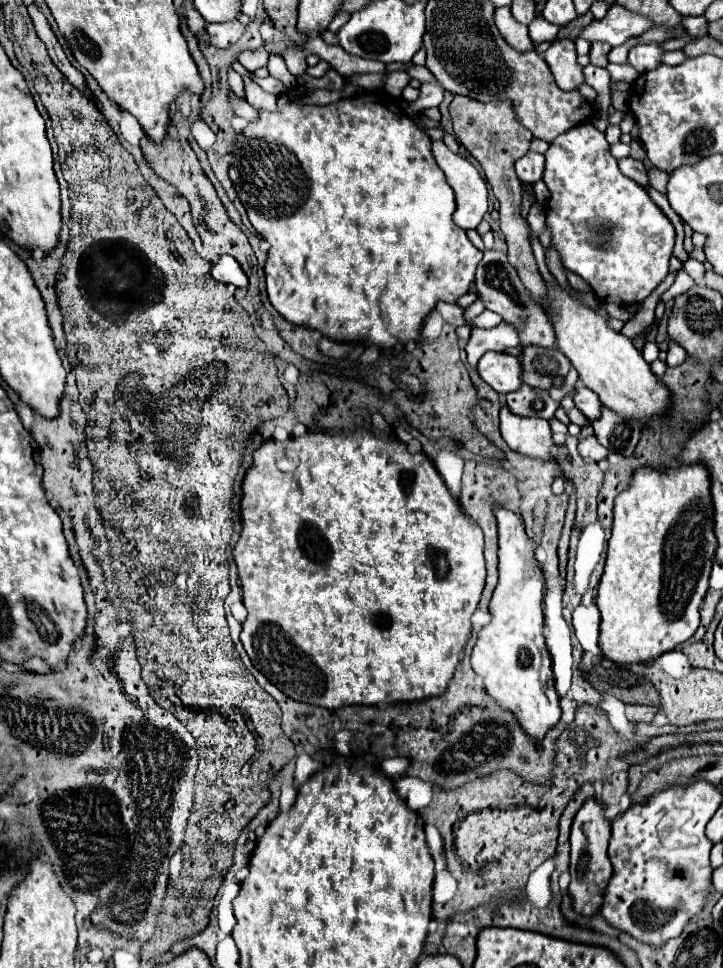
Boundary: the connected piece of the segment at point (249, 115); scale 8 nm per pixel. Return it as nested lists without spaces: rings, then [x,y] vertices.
[[[230,95],[230,101],[234,105],[234,112],[237,116],[246,119],[246,121],[254,121],[258,117],[256,109],[252,109],[252,106],[244,98]]]

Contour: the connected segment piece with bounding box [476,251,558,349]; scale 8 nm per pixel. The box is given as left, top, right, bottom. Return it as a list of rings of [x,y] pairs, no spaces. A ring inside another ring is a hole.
[[[484,251],[484,259],[478,265],[476,271],[476,289],[478,289],[478,297],[484,301],[486,309],[498,313],[504,321],[516,325],[520,329],[520,339],[522,345],[540,345],[540,347],[556,347],[556,333],[552,329],[550,319],[544,315],[544,311],[534,305],[534,301],[528,297],[522,281],[518,279],[516,269],[508,263],[506,253],[502,251]]]

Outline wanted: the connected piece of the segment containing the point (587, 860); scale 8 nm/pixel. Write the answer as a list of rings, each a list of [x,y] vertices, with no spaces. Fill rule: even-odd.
[[[588,799],[572,823],[572,833],[570,833],[570,845],[572,845],[570,877],[572,881],[568,887],[568,895],[572,897],[572,909],[586,917],[596,915],[600,911],[606,885],[612,877],[612,865],[606,855],[608,839],[610,839],[610,823],[604,817],[604,809],[596,799]]]

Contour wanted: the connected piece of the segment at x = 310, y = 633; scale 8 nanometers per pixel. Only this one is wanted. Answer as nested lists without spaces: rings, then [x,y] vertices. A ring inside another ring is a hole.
[[[358,429],[350,435],[338,435],[338,433],[312,433],[308,431],[306,435],[302,437],[292,437],[288,439],[286,443],[278,443],[278,441],[264,441],[262,447],[254,453],[254,465],[248,469],[246,477],[244,477],[244,483],[242,483],[242,501],[240,501],[240,513],[242,513],[242,533],[240,533],[240,539],[234,547],[234,561],[238,565],[238,575],[242,579],[242,589],[244,589],[244,607],[248,609],[248,617],[242,625],[242,645],[252,661],[252,665],[264,673],[268,677],[268,681],[272,681],[284,695],[296,699],[296,701],[304,701],[304,703],[312,703],[312,705],[320,705],[320,707],[326,707],[326,709],[338,709],[338,707],[344,707],[344,705],[374,705],[374,707],[382,707],[382,705],[394,705],[394,703],[410,703],[410,701],[422,701],[422,699],[430,699],[430,697],[438,697],[446,691],[446,685],[448,681],[452,679],[454,675],[454,669],[460,661],[460,653],[470,637],[470,631],[472,631],[472,625],[470,625],[470,617],[472,613],[476,611],[478,607],[478,601],[480,601],[480,593],[484,589],[484,577],[486,577],[486,569],[484,569],[484,535],[480,531],[478,525],[474,525],[474,521],[470,521],[470,517],[462,511],[462,507],[454,501],[454,497],[450,495],[448,487],[444,485],[442,477],[438,475],[436,467],[432,465],[432,461],[426,457],[426,455],[412,455],[408,453],[406,445],[398,439],[392,439],[392,441],[386,441],[386,439],[380,439],[374,435],[374,431],[368,431],[368,429]]]

